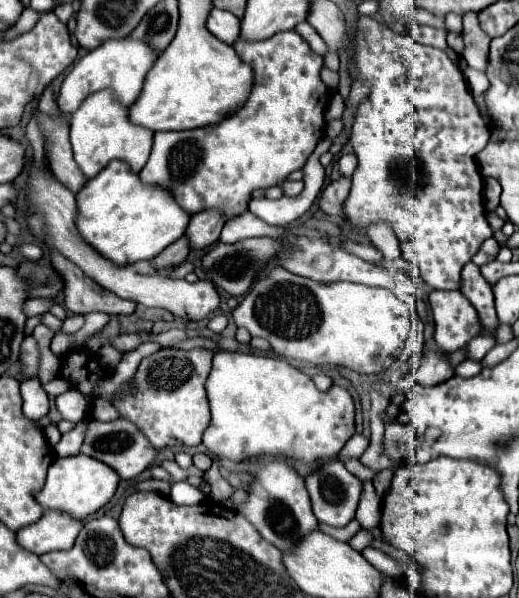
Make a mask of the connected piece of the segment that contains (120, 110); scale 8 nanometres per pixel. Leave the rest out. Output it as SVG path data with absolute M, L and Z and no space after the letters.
M111 91L89 95L71 115L71 145L79 169L91 179L113 159L127 161L133 171L141 171L151 153L155 131L129 121L129 109L115 101Z

